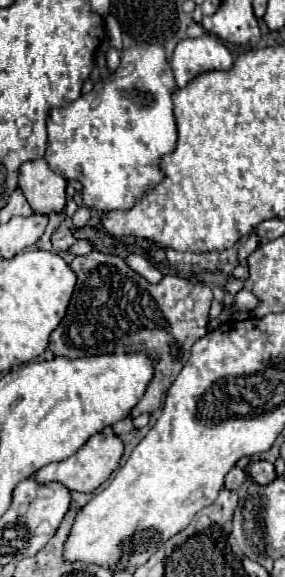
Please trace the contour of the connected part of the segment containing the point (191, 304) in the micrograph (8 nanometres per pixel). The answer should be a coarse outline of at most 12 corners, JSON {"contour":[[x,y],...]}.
{"contour":[[74,256],[52,354],[144,352],[164,392],[206,334],[212,290],[122,258]]}

